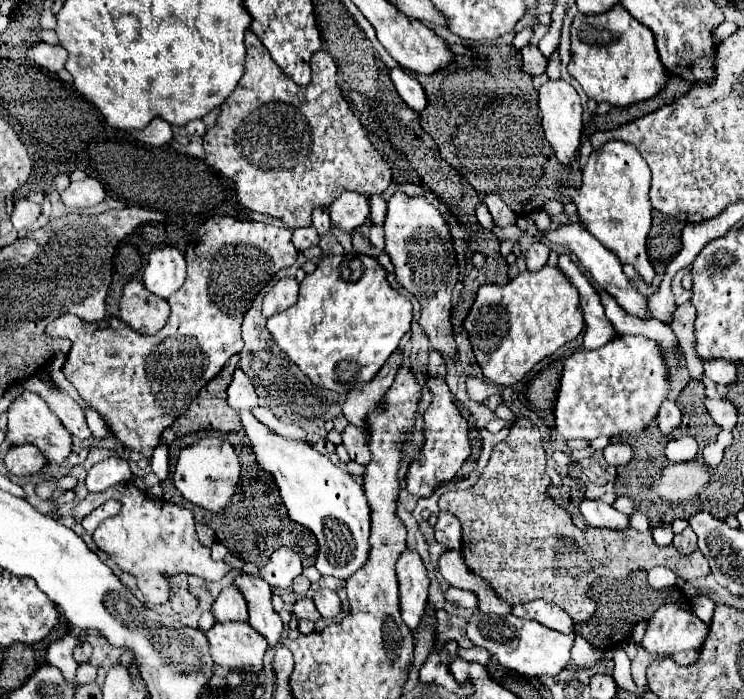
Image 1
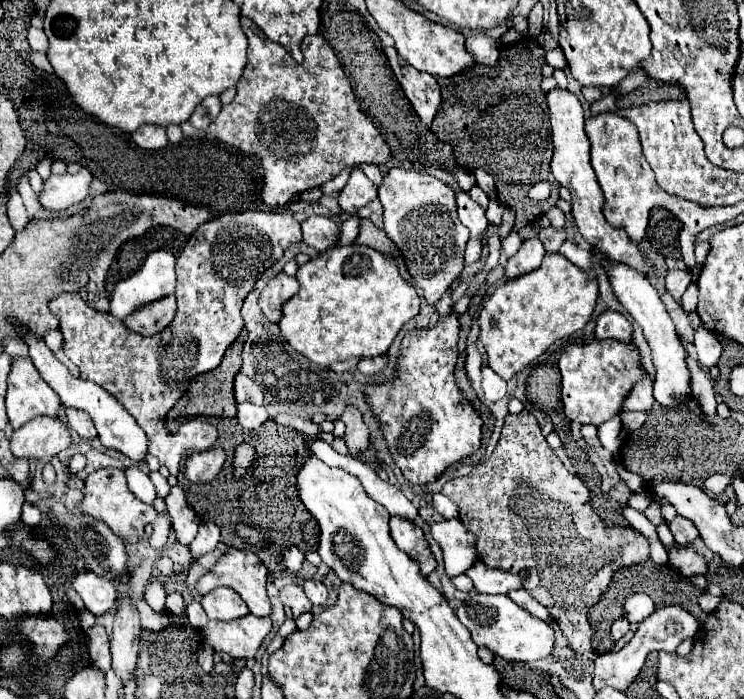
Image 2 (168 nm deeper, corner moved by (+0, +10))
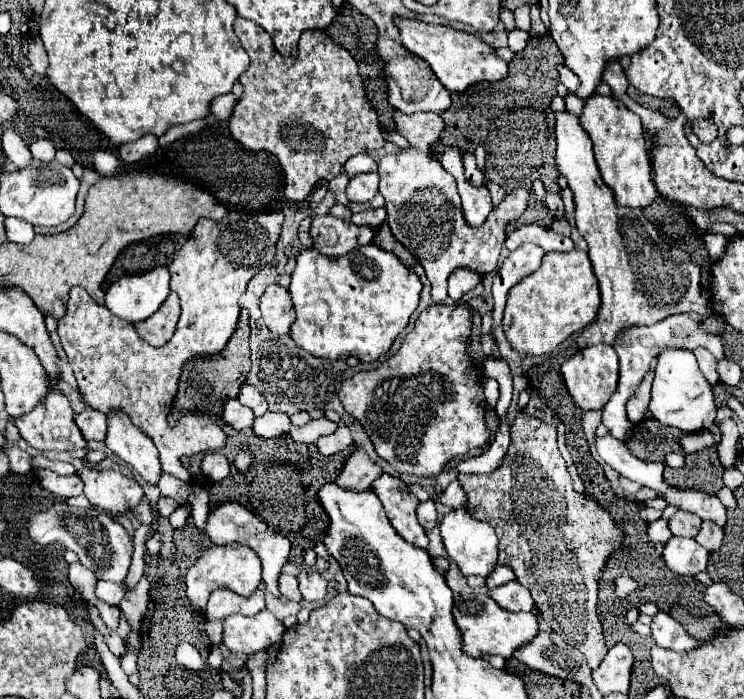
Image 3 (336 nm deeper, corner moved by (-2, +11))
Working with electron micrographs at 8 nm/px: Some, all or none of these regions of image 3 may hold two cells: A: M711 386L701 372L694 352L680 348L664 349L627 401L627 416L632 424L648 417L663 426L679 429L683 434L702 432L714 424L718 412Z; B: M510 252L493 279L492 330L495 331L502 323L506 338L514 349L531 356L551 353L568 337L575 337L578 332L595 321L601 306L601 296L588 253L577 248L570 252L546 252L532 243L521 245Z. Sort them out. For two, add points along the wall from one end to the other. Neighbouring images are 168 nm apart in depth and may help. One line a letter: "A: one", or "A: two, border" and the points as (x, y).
A: two, border (654, 367), (654, 375), (649, 393), (650, 398), (645, 412), (647, 416)
B: two, border (545, 251), (541, 264), (534, 271), (523, 276), (506, 293), (502, 322)

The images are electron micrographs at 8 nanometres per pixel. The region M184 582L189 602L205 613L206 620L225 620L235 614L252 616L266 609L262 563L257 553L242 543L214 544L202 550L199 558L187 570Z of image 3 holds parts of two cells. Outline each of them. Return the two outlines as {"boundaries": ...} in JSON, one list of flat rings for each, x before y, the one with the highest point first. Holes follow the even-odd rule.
{"boundaries":[[[242,543,220,546,214,544,202,550,199,558,187,570,184,582,191,605,205,613,209,597,216,589,229,589,229,592,247,597,256,592,257,588,263,587,262,563,257,553]],[[263,587,257,588,251,596,239,596,229,592,229,589,216,589,207,602,206,620,225,620,230,615,252,616,266,609,266,591]]]}

